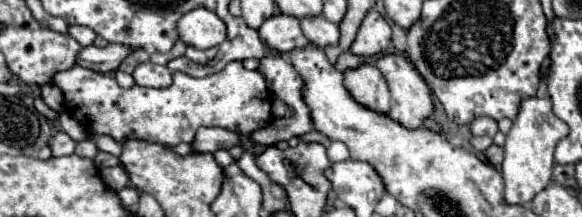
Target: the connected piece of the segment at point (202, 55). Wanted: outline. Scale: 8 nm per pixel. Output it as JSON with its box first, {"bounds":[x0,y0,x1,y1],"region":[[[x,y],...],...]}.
{"bounds":[185,46,217,64],"region":[[[189,46],[187,52],[185,52],[185,56],[187,56],[189,60],[197,62],[197,64],[207,64],[207,62],[211,62],[211,60],[215,58],[215,54],[217,54],[217,48],[209,48],[209,50],[193,50],[191,46]]]}

